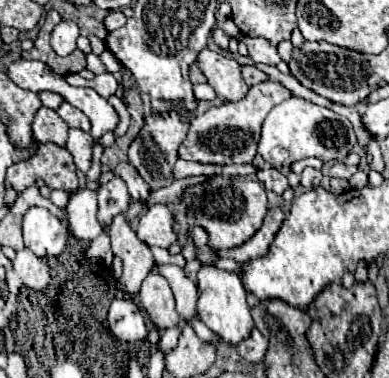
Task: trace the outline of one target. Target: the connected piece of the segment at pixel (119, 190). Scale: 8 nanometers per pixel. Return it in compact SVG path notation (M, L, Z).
M114 176L110 182L100 186L98 190L98 222L104 228L104 232L110 230L112 218L120 212L126 212L130 206L130 194L126 188L126 182L120 176Z

